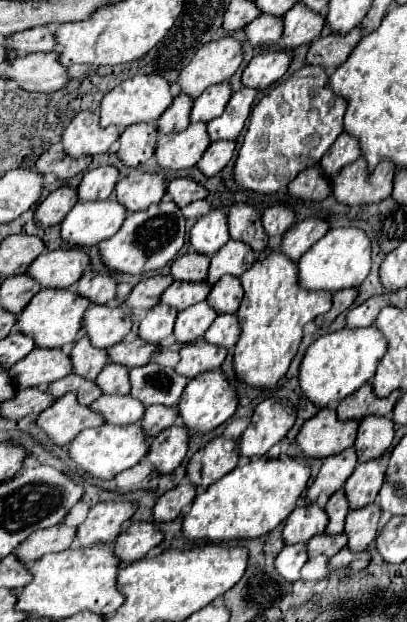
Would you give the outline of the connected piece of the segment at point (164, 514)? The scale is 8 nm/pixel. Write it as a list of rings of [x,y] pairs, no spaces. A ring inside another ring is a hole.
[[[182,482],[182,484],[178,484],[176,488],[164,492],[164,494],[156,500],[156,504],[154,504],[154,508],[152,508],[154,522],[162,524],[162,522],[170,522],[170,520],[174,520],[176,516],[180,516],[182,510],[184,510],[184,506],[192,504],[194,494],[196,494],[196,490],[194,490],[194,486],[192,486],[190,482]]]

